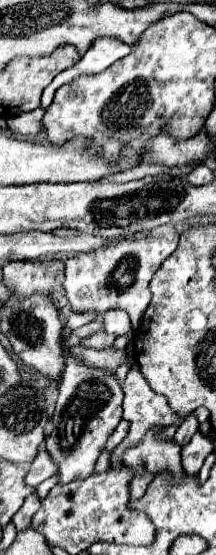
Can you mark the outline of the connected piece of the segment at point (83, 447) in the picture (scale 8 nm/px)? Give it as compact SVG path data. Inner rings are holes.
M66 353L66 369L58 385L58 401L52 417L52 433L46 437L46 449L58 463L62 483L84 479L94 473L94 465L106 445L106 439L114 433L122 421L122 385L108 369L88 367L84 361Z

